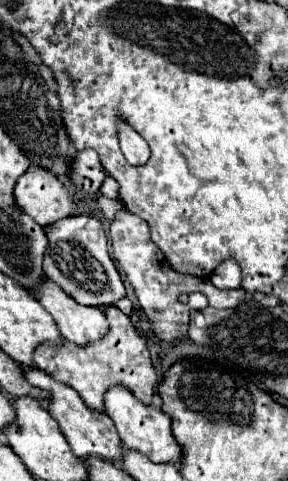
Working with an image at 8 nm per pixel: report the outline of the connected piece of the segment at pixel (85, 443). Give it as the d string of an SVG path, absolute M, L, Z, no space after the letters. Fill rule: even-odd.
M22 366L22 374L24 374L24 378L30 384L34 384L34 386L46 390L46 392L50 392L48 412L58 422L58 426L60 426L66 442L70 444L70 448L72 448L72 452L76 456L80 456L82 460L86 456L100 456L100 458L108 458L112 462L118 462L122 458L122 452L120 452L122 448L120 448L118 432L114 428L114 422L104 412L88 408L84 404L84 400L78 396L78 392L74 392L74 388L56 382L48 372L44 372L44 370L36 368L36 366Z

